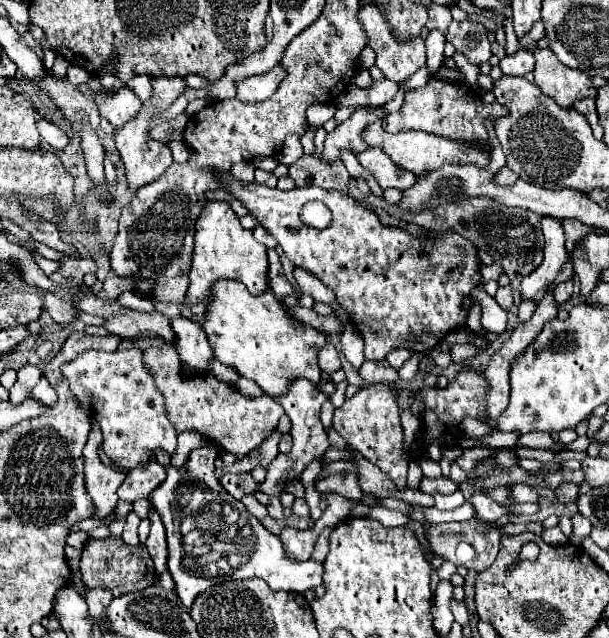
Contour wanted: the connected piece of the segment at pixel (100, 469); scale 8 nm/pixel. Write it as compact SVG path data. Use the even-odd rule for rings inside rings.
M97 422L91 426L89 440L85 444L83 456L85 456L85 486L89 490L89 496L95 502L95 518L105 518L115 506L117 506L117 488L123 484L125 474L119 470L109 470L107 464L99 460L99 450L103 444L103 434Z

